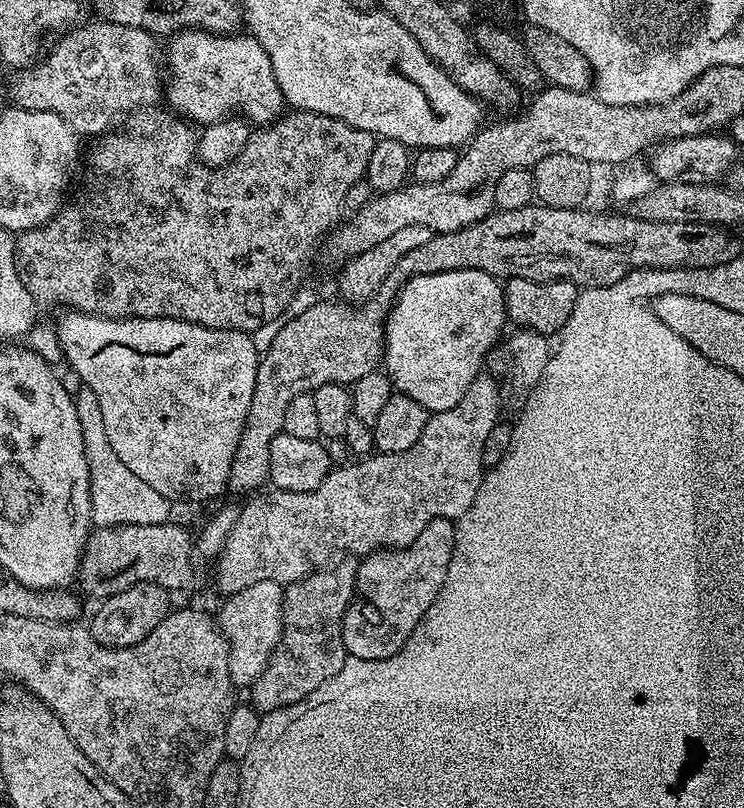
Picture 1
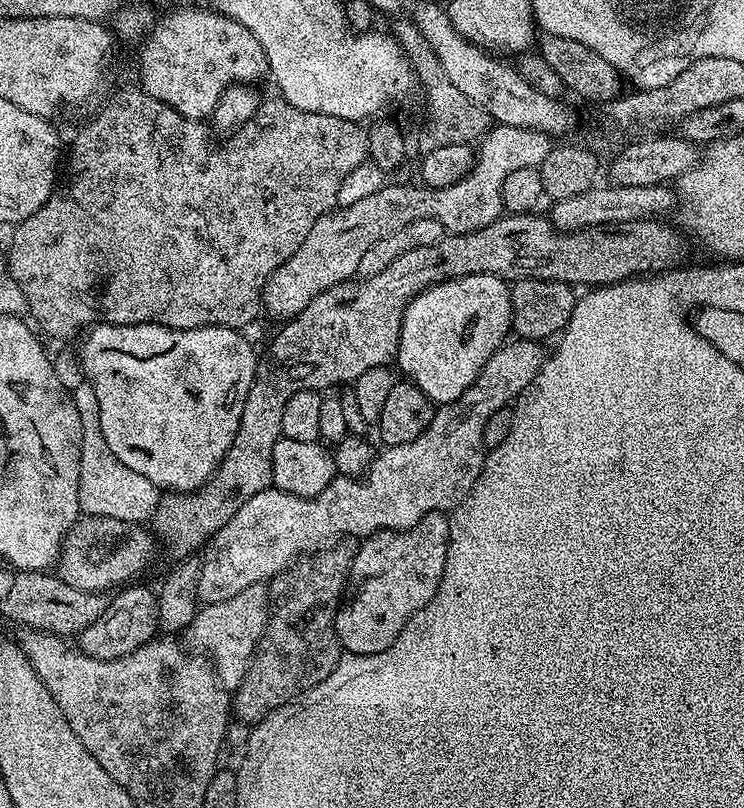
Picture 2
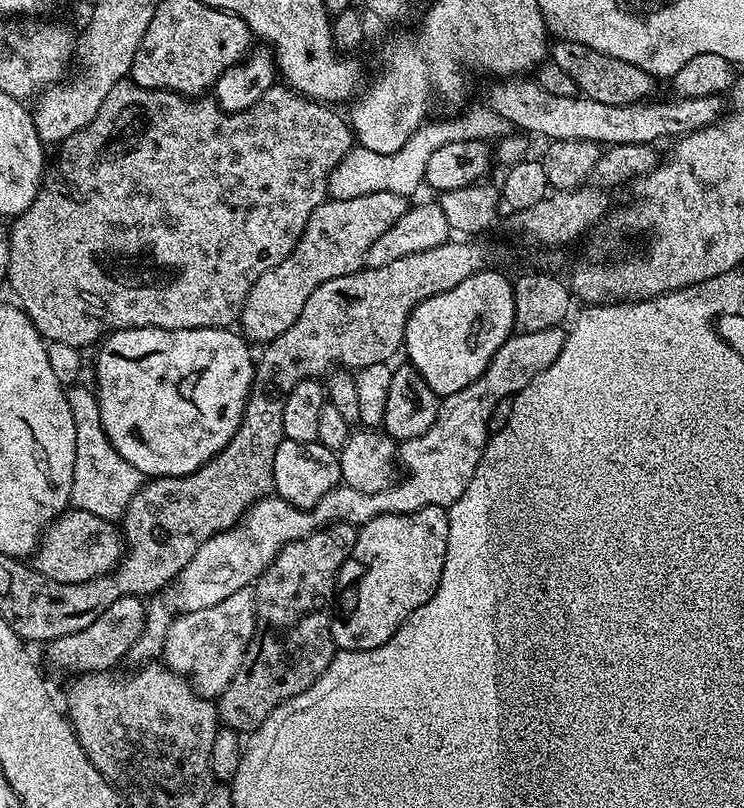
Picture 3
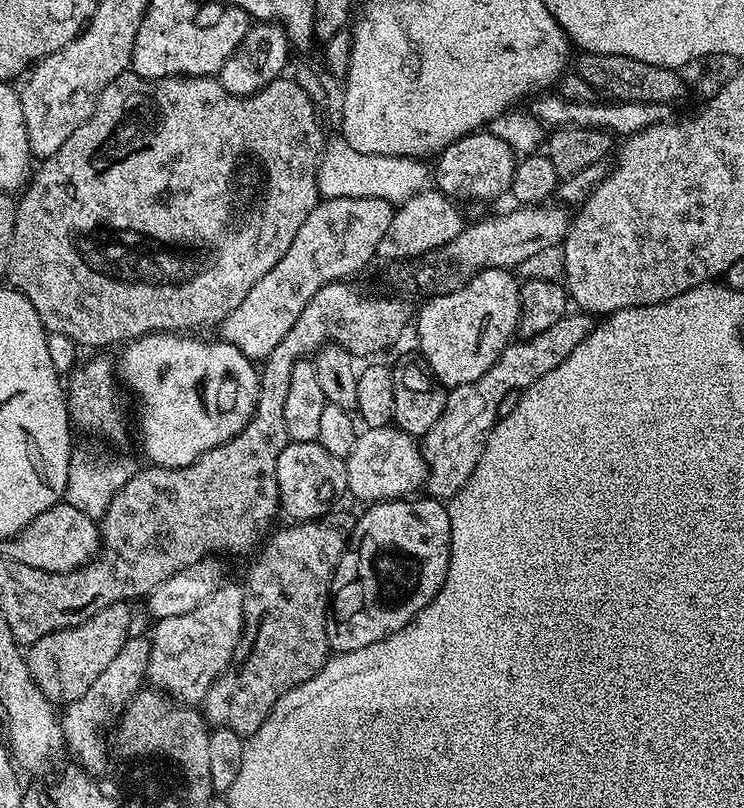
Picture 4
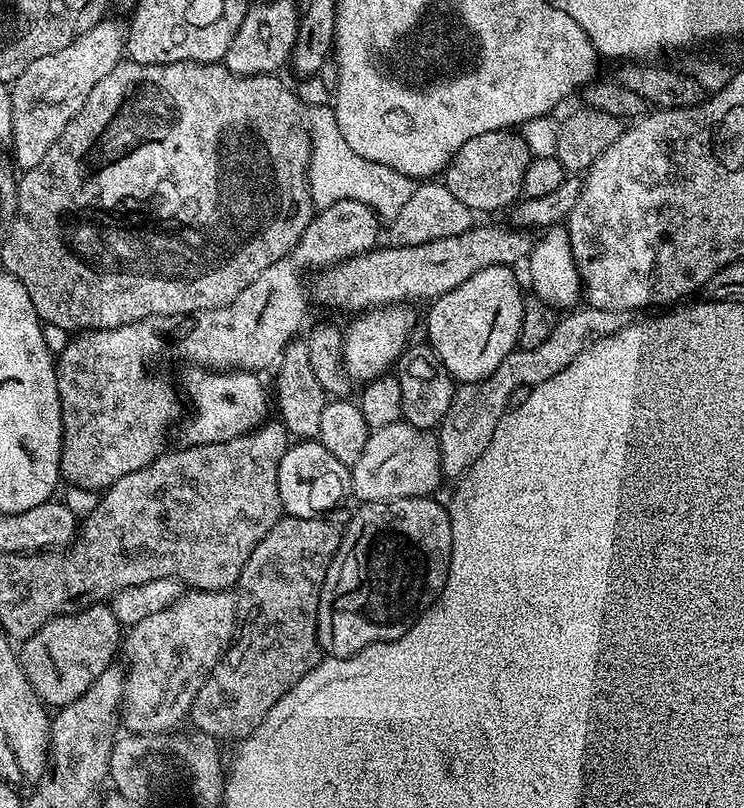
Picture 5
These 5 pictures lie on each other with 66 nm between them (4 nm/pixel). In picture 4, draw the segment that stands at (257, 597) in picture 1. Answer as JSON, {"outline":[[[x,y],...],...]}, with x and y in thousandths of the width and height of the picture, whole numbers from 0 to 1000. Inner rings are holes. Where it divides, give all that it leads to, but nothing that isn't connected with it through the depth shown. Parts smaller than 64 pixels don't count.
{"outline":[[[302,722],[253,760],[239,760],[239,765],[218,765],[208,769],[207,776],[210,778],[202,782],[204,803],[200,807],[198,845],[249,874],[267,873],[277,864],[282,849],[288,849],[292,839],[310,822],[323,797],[323,787],[328,783],[328,729],[321,722]]]}

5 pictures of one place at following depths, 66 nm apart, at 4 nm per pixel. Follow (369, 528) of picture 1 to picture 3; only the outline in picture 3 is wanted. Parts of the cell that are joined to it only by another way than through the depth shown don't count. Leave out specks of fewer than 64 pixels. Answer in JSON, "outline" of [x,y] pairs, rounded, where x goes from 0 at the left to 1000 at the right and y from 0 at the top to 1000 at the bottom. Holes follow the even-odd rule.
{"outline":[[[749,403],[684,416],[642,469],[616,483],[616,488],[593,494],[583,527],[578,527],[573,537],[536,551],[535,574],[540,580],[540,592],[534,593],[527,603],[507,609],[488,609],[453,601],[419,629],[402,629],[370,611],[348,619],[313,653],[272,671],[266,686],[261,686],[261,691],[255,691],[255,696],[250,696],[250,700],[237,712],[228,728],[230,746],[242,757],[293,750],[293,745],[304,745],[304,740],[319,730],[339,728],[363,696],[368,696],[368,691],[390,671],[410,668],[418,658],[437,651],[452,651],[456,644],[483,651],[513,636],[551,636],[573,626],[601,630],[616,621],[626,601],[632,601],[632,592],[637,592],[651,553],[656,550],[656,524],[659,512],[664,512],[664,502],[669,502],[675,493],[692,490],[719,465],[728,463],[728,458],[734,458],[734,453],[739,453],[739,448],[755,438],[759,415],[759,407]]]}

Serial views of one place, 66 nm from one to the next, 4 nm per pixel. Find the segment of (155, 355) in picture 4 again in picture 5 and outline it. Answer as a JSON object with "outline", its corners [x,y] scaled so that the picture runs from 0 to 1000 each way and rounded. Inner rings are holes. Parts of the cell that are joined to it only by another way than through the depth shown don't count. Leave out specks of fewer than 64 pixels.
{"outline":[[[263,458],[263,462],[253,470],[253,495],[258,499],[258,516],[247,530],[247,540],[254,551],[259,550],[292,550],[328,540],[339,531],[349,528],[362,519],[363,490],[355,486],[349,476],[351,467],[341,460],[327,458]]]}

